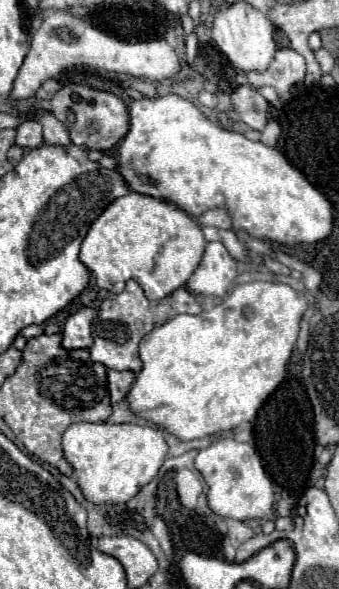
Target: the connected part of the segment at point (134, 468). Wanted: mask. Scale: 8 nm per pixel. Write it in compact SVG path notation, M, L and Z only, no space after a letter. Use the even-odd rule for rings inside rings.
M74 423L62 435L66 461L74 469L76 483L84 497L94 505L120 505L130 501L148 485L166 459L168 445L160 429L152 425L112 425L112 423Z

